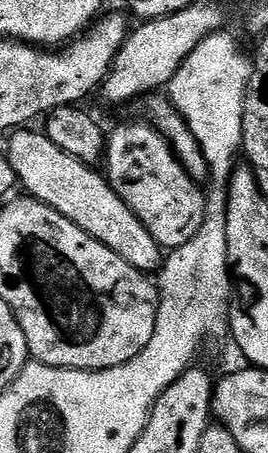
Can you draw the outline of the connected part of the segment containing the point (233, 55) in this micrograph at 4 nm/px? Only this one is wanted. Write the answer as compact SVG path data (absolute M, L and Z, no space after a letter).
M220 29L205 41L201 41L201 45L197 45L197 49L193 49L193 53L189 53L189 57L185 57L181 69L177 69L177 73L169 85L171 104L177 109L177 113L181 113L181 117L185 121L185 125L189 125L193 137L197 137L197 145L201 145L201 153L205 153L211 188L208 186L205 191L207 204L205 205L205 217L201 221L199 230L199 235L203 237L206 235L225 236L227 183L231 180L231 174L235 172L237 166L235 158L240 158L243 146L243 97L247 93L247 81L245 63L243 67L243 51L239 48L238 41L227 32L227 29Z

